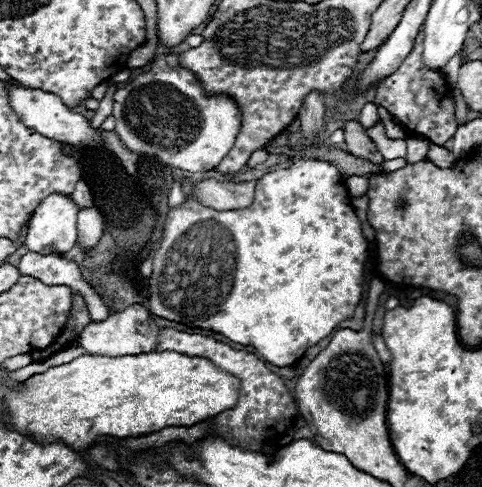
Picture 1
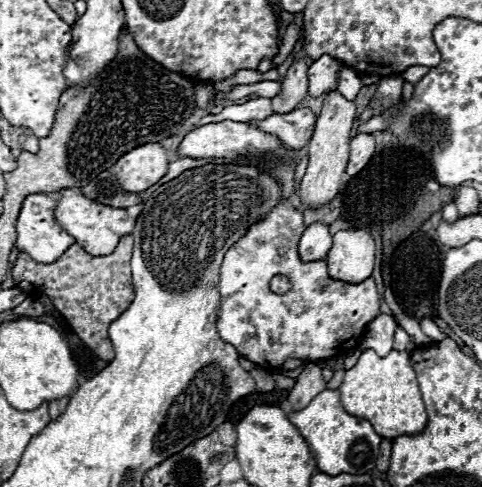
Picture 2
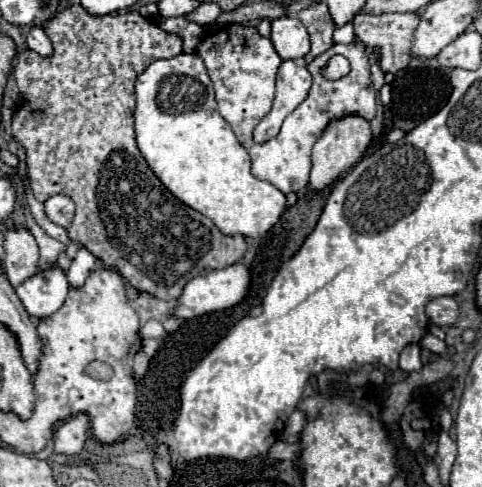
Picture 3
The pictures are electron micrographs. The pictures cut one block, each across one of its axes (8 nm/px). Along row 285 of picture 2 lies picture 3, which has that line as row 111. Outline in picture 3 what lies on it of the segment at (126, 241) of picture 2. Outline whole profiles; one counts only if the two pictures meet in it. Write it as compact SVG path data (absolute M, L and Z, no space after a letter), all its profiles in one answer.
M74 4L68 10L62 10L52 22L46 24L44 30L54 44L54 54L50 58L40 58L36 52L26 50L26 52L18 54L18 64L14 66L14 78L16 78L16 84L18 84L18 90L20 90L20 106L18 106L18 110L14 112L14 118L12 118L12 134L26 148L28 180L30 180L30 188L32 188L34 196L40 202L46 202L48 196L54 196L54 194L64 194L64 196L70 196L74 200L76 212L74 212L74 220L70 222L70 228L68 228L70 240L76 242L76 244L84 244L96 258L100 258L106 264L106 268L112 268L112 270L120 272L136 290L148 292L148 294L152 294L160 300L178 298L178 292L182 292L182 288L186 286L186 280L190 280L190 276L200 276L202 270L218 270L218 268L224 268L224 266L230 266L230 264L242 260L242 256L246 252L244 236L224 236L214 226L214 222L210 218L206 218L200 212L188 208L176 196L172 196L164 188L164 184L158 180L158 176L150 170L150 166L142 158L142 154L136 146L136 140L134 140L134 118L132 118L132 112L134 112L134 106L136 106L136 102L134 102L134 82L154 60L178 56L182 52L182 40L176 34L164 32L154 22L150 24L150 20L146 20L138 12L114 12L114 14L106 14L106 16L90 16L80 4Z

